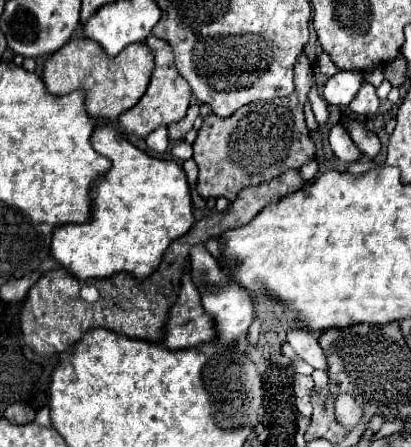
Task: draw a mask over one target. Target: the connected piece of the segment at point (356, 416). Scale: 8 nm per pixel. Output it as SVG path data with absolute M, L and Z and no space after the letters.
M340 393L334 397L334 411L336 411L336 421L346 431L358 427L364 421L362 407L354 401L354 397L350 397L346 393Z

